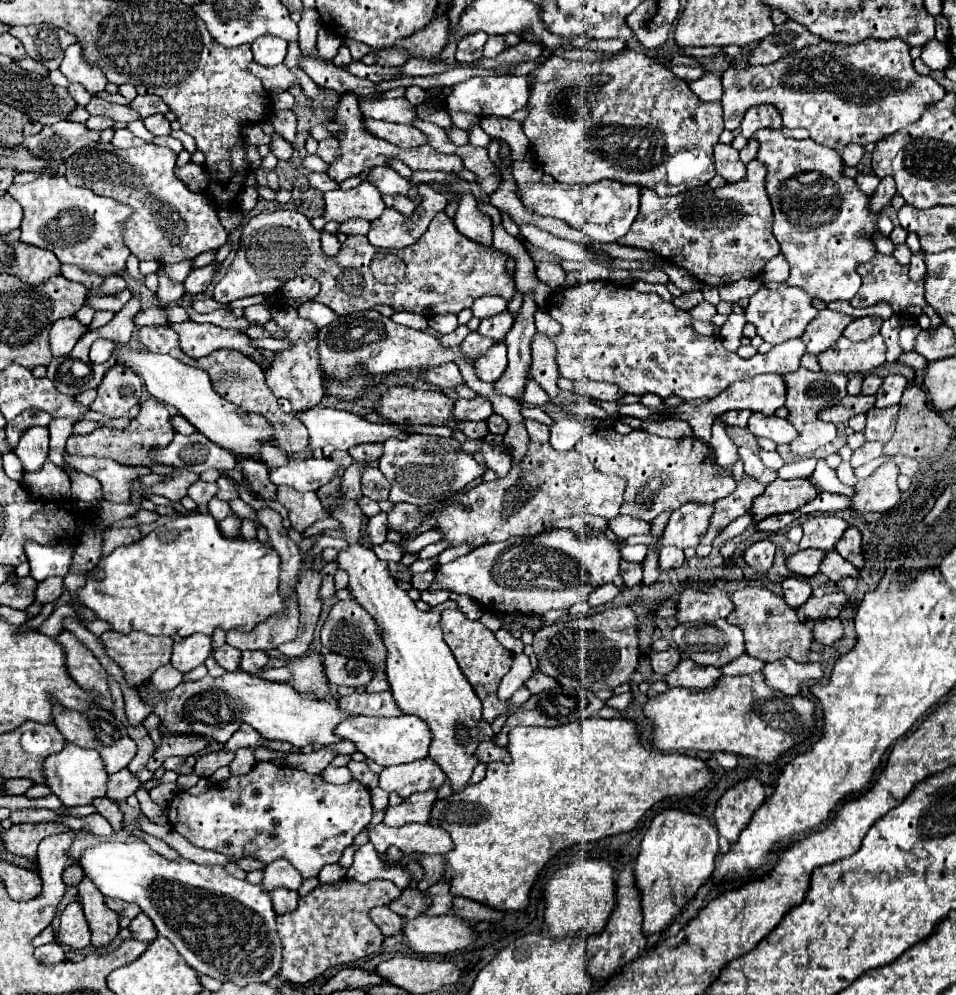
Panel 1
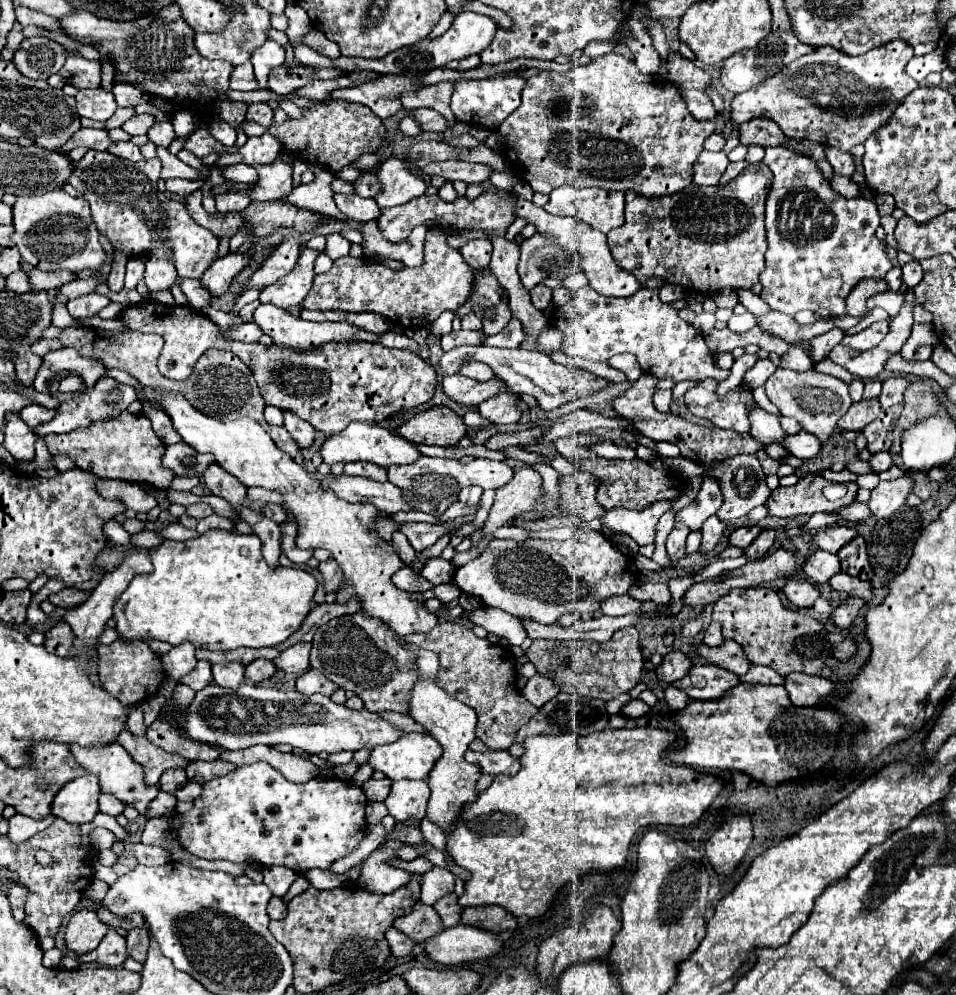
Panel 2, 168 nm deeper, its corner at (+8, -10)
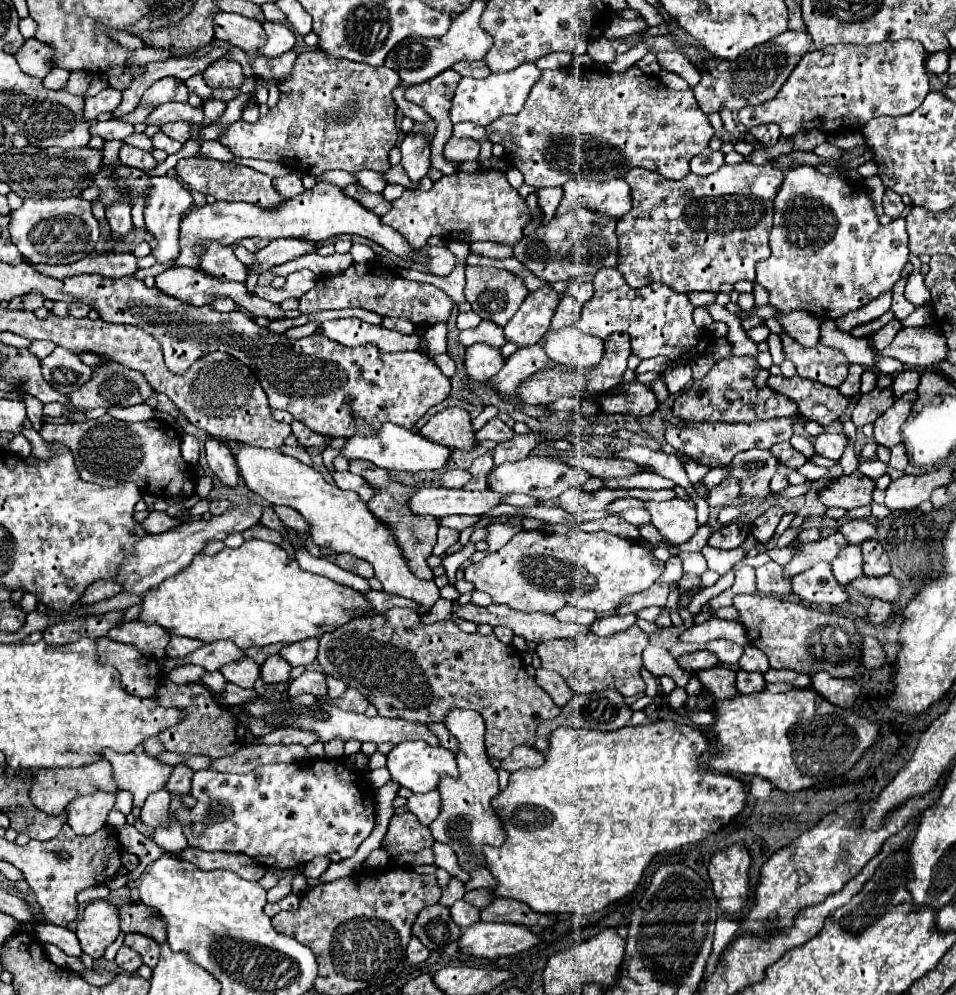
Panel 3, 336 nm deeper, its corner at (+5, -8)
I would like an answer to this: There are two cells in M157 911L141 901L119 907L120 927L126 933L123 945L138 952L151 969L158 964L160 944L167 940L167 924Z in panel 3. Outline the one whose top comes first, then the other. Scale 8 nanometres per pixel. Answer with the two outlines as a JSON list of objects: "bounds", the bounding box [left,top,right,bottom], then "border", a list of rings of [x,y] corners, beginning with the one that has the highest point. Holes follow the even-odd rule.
[{"bounds":[119,902,167,945],"border":[[[130,902],[119,907],[120,927],[125,933],[143,934],[159,945],[166,943],[167,924],[163,915],[152,906],[140,902]]]},{"bounds":[123,933,160,968],"border":[[[126,933],[124,939],[123,945],[127,945],[128,948],[138,952],[143,963],[149,968],[155,968],[160,958],[160,945],[157,942],[148,938],[148,936],[136,933]]]}]

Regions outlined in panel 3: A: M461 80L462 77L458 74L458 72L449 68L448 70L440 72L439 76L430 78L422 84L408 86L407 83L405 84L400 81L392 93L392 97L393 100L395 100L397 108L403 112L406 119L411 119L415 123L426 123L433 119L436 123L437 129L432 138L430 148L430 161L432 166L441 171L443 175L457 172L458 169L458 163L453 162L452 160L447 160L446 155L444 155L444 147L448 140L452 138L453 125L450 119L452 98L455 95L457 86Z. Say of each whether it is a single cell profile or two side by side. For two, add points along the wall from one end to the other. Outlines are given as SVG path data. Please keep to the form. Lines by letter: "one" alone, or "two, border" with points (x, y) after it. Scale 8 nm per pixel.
A: two, border (408, 86), (403, 91), (403, 95), (416, 103), (431, 118)

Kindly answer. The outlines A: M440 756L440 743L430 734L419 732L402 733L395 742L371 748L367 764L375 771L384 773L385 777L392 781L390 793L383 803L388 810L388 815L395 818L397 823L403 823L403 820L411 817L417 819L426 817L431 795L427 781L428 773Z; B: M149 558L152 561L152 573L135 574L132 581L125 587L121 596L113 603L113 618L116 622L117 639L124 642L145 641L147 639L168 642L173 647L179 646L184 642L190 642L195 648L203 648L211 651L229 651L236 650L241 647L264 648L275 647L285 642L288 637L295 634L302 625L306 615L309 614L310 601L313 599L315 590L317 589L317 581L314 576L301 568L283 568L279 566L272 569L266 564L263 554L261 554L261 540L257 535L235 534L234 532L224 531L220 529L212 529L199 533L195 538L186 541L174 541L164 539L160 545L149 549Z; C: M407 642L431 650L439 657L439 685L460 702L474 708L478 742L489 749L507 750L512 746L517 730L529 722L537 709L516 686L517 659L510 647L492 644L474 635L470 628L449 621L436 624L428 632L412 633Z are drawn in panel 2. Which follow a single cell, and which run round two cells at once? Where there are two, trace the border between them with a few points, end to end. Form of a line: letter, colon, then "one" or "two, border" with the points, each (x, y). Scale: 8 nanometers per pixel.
A: two, border (426, 779), (400, 778), (392, 781)
B: one
C: one

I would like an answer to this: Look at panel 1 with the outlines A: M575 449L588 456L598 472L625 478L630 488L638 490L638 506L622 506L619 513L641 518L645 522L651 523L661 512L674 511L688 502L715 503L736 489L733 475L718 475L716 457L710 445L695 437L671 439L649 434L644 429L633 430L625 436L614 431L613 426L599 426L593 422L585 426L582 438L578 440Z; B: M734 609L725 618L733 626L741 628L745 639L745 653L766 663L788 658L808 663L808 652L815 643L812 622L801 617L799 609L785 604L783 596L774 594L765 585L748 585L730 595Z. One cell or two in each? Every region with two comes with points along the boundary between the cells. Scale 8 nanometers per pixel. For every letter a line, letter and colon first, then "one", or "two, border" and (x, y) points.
A: one
B: one

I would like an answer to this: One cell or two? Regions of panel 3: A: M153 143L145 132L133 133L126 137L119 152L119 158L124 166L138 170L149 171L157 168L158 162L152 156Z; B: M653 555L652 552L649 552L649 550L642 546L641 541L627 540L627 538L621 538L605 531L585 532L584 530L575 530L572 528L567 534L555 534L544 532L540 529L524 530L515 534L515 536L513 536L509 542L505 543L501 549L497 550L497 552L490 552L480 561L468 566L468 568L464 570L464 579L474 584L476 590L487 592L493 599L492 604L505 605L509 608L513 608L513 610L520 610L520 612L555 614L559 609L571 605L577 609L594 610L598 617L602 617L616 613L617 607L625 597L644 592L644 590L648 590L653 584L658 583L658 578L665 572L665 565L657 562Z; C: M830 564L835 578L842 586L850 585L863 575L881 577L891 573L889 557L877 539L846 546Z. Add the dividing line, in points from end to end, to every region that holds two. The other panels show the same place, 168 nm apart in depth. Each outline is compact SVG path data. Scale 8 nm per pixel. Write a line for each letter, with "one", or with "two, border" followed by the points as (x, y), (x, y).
A: two, border (124, 144), (128, 143), (135, 147), (147, 149), (150, 152)
B: one
C: two, border (860, 545), (863, 560), (864, 574)

